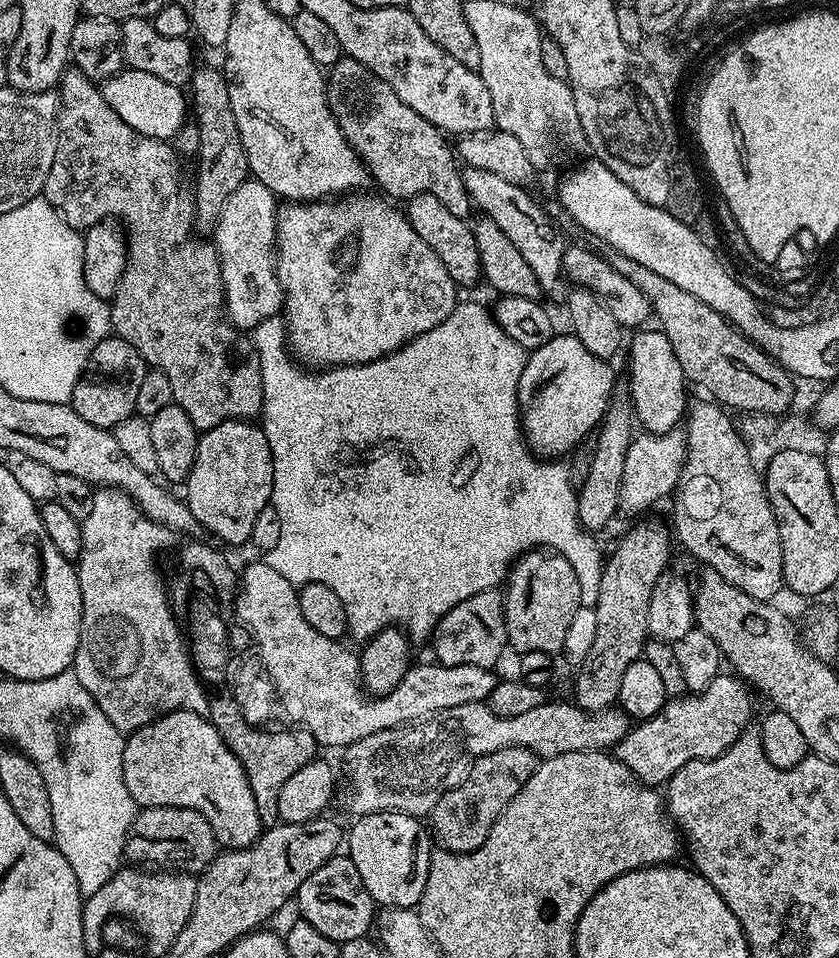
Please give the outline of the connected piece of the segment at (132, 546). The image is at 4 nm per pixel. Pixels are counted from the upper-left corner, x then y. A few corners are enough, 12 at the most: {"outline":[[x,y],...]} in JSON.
{"outline":[[96,488],[78,682],[125,734],[207,716],[156,555],[174,533]]}

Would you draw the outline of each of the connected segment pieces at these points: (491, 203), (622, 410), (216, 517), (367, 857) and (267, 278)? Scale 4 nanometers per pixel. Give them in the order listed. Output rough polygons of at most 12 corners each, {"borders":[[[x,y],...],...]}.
{"borders":[[[465,167],[468,196],[563,301],[566,243],[527,188]],[[613,395],[598,448],[576,493],[592,534],[618,516],[622,469],[634,435],[632,397]],[[259,423],[197,439],[186,503],[221,545],[247,545],[274,462]],[[361,816],[346,854],[385,909],[415,909],[434,840],[415,816]],[[247,178],[214,229],[224,311],[251,330],[284,307],[278,198]]]}

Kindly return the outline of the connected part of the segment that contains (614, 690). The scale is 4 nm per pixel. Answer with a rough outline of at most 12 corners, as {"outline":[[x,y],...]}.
{"outline":[[636,524],[604,561],[574,703],[602,712],[650,639],[674,536]]}

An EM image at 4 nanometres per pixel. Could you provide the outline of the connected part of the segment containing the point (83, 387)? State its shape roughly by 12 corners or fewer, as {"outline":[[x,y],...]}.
{"outline":[[94,346],[71,406],[114,429],[135,413],[145,371],[137,348]]}

